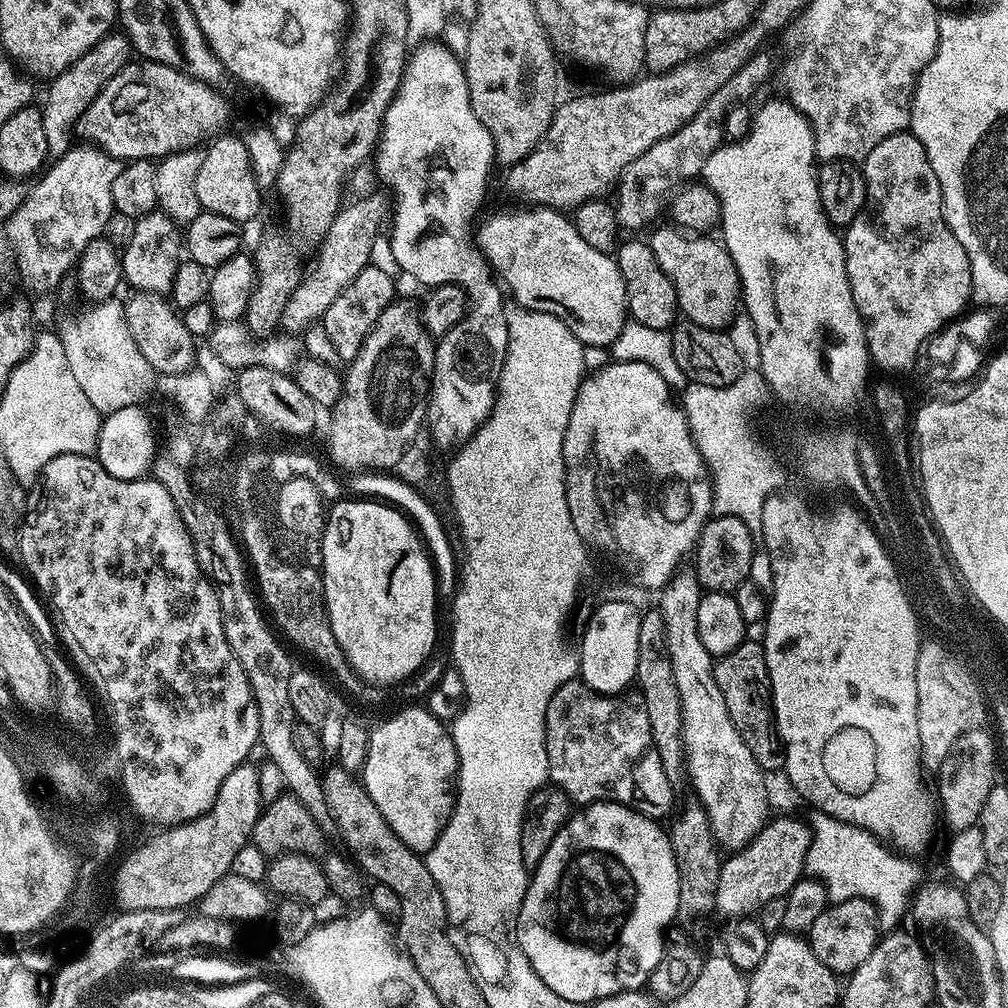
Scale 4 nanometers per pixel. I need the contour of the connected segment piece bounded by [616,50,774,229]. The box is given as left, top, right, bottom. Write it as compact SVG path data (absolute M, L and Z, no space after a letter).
M761 50L750 57L703 103L690 122L684 123L674 134L660 139L634 162L627 164L616 188L619 202L616 204L617 216L627 229L638 228L650 221L659 212L666 191L673 191L703 173L710 154L724 142L724 124L729 110L739 102L749 101L758 86L767 80L771 70L773 73L774 64L772 68L772 60L766 52Z

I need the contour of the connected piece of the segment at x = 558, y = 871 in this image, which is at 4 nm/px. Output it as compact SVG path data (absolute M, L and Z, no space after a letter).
M611 799L595 804L585 804L579 810L571 813L531 873L526 898L522 902L516 919L514 935L522 954L526 954L530 966L534 966L538 978L542 978L542 982L546 982L546 986L550 986L550 990L554 990L554 994L558 994L570 1002L578 1002L583 1005L586 998L580 993L580 988L589 988L592 992L597 991L596 993L599 993L600 996L609 996L619 992L640 990L647 985L649 974L654 970L654 966L658 966L664 953L666 929L675 921L678 910L678 866L672 853L672 841L669 833L665 829L663 832L656 824L659 823L653 817L643 816L635 808L615 803Z

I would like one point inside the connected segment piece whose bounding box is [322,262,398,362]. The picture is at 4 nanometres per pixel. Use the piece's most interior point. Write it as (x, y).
(348, 321)

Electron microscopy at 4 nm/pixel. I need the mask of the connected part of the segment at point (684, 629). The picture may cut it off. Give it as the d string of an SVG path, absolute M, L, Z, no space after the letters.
M677 571L659 593L658 610L666 622L666 638L670 658L674 666L674 682L678 686L678 698L682 708L682 738L684 739L684 763L687 779L692 779L692 788L696 791L695 799L703 808L710 822L712 837L721 849L739 850L745 848L754 837L763 830L770 819L768 813L768 784L766 773L760 763L750 754L750 746L742 738L742 734L730 722L730 714L726 710L726 698L722 698L722 690L714 678L714 657L702 646L702 638L698 634L698 606L702 589L700 579L695 571Z

